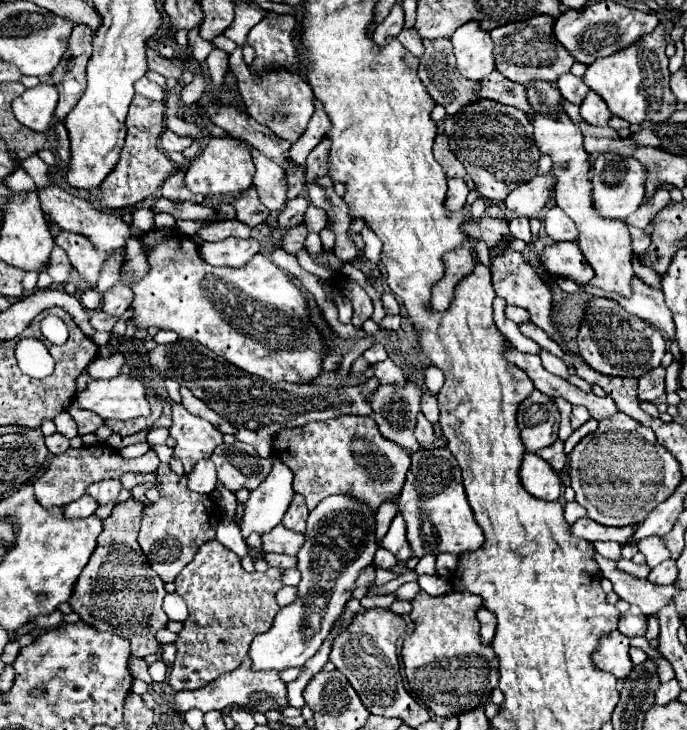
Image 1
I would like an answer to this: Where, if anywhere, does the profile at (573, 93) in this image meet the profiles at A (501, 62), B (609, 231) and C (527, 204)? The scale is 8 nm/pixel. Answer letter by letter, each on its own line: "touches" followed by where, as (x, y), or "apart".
A: touches (561, 74)
B: touches (559, 90)
C: apart

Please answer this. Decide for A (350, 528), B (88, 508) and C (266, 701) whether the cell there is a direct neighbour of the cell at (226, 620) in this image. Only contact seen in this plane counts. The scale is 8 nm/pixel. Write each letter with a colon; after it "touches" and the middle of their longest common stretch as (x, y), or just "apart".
A: touches (263, 632)
B: apart
C: touches (212, 680)

